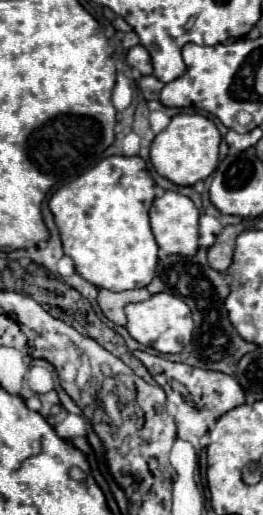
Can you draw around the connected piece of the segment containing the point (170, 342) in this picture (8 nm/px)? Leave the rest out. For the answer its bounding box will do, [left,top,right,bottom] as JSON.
[126,292,194,354]

